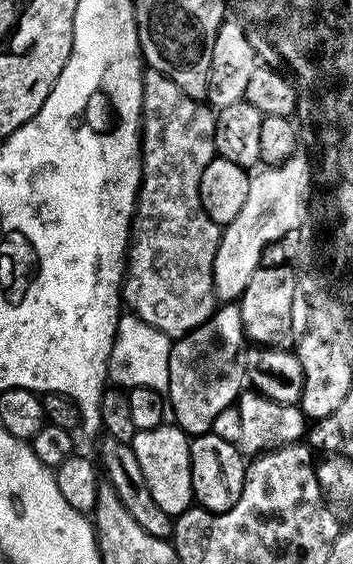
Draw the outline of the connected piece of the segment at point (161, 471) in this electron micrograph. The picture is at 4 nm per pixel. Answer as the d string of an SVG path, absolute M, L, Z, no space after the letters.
M166 423L150 429L139 429L132 439L135 459L143 471L143 479L147 482L147 491L155 498L155 503L167 511L171 518L177 518L194 508L193 484L191 483L191 447L190 434L183 432L175 423Z

